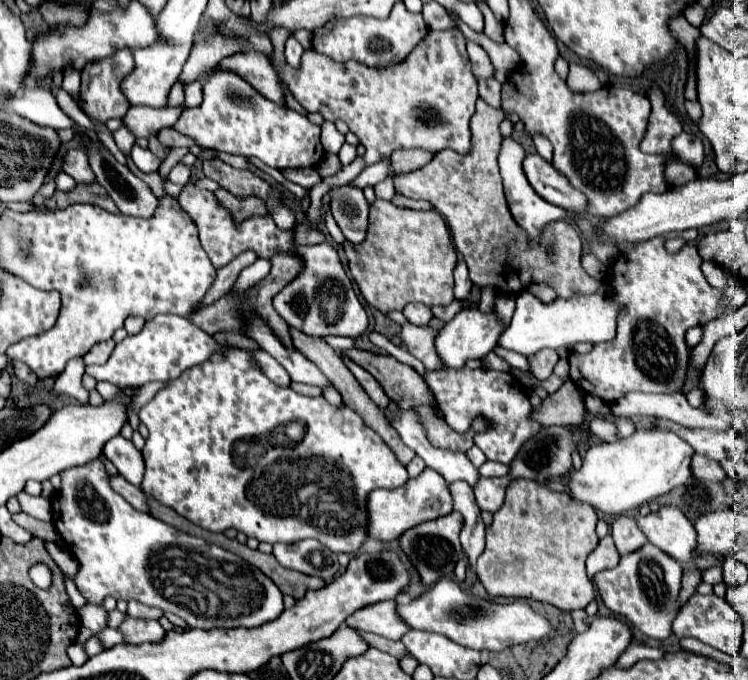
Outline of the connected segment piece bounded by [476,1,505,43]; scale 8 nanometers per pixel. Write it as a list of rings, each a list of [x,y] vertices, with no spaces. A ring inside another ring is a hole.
[[[478,2],[476,3],[480,10],[482,11],[482,14],[484,16],[484,33],[492,39],[493,41],[497,43],[503,43],[504,35],[503,35],[503,24],[500,23],[492,13],[491,9],[488,7],[487,4]]]

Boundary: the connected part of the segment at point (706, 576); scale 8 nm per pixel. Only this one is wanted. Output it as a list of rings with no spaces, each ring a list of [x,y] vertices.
[[[710,567],[710,569],[704,569],[704,571],[702,571],[702,581],[704,581],[704,583],[710,583],[710,585],[716,585],[716,583],[724,581],[722,567]]]

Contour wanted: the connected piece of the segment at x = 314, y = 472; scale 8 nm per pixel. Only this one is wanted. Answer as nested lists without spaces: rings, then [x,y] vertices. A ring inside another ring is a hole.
[[[244,349],[228,351],[228,355],[214,355],[210,361],[184,371],[184,375],[180,375],[180,379],[168,381],[168,385],[162,391],[158,391],[154,395],[154,399],[140,409],[138,417],[150,431],[150,437],[142,449],[142,455],[146,461],[146,473],[144,473],[144,481],[142,481],[144,493],[152,495],[158,503],[174,509],[178,515],[186,517],[188,521],[192,521],[208,531],[216,531],[216,533],[222,533],[226,529],[236,529],[236,531],[242,531],[246,537],[254,537],[258,541],[266,541],[266,543],[296,543],[296,541],[310,537],[310,539],[324,543],[334,553],[346,553],[346,555],[354,557],[368,537],[368,531],[366,531],[368,493],[378,487],[396,489],[408,481],[406,467],[398,463],[398,459],[392,455],[390,447],[380,439],[380,435],[376,435],[370,427],[364,425],[364,421],[358,413],[348,409],[346,405],[334,407],[324,397],[304,397],[304,395],[298,395],[296,391],[292,391],[290,387],[274,385],[266,375],[262,375],[252,365],[250,355]],[[298,421],[302,421],[306,425],[306,433],[304,433],[302,441],[298,441]]]

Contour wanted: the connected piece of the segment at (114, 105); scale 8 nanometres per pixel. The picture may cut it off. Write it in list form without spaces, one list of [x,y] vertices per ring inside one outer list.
[[[128,47],[118,49],[114,55],[94,61],[92,65],[100,65],[100,73],[98,75],[88,75],[88,65],[84,65],[82,69],[82,87],[80,87],[80,109],[90,117],[96,119],[100,123],[108,121],[108,119],[122,119],[126,115],[126,111],[130,109],[128,99],[124,99],[124,93],[120,91],[120,79],[124,79],[124,75],[128,75],[128,71],[132,71],[134,67],[134,59],[132,59],[132,51]]]

